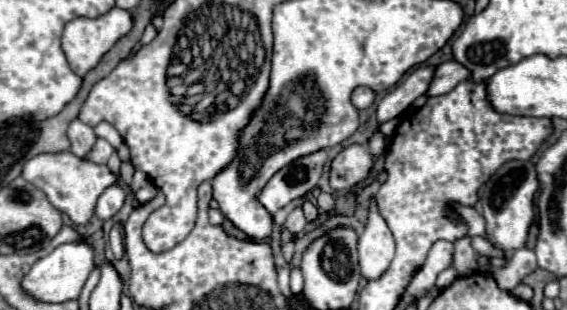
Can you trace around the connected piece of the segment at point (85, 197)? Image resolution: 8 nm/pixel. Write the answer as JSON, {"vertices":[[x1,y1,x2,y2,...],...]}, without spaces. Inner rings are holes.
{"vertices":[[70,151,62,153,42,153,38,157,32,157,24,169,22,177,30,181,36,189,40,189,46,197,50,197,50,203,66,213,76,225,84,225,90,221,96,201,102,195,102,191,114,183,118,183,120,175,110,171,108,165,98,165,80,157,74,157]]}

